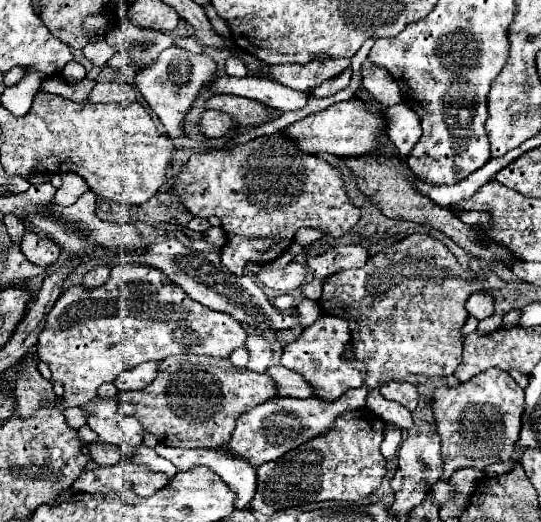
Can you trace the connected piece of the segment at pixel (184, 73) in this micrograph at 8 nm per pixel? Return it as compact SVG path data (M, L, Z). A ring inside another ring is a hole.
M167 48L151 66L137 70L135 86L139 88L151 110L159 116L169 138L183 136L183 118L193 100L199 96L199 90L215 78L215 68L215 62L209 60L205 54L191 54L181 48Z

